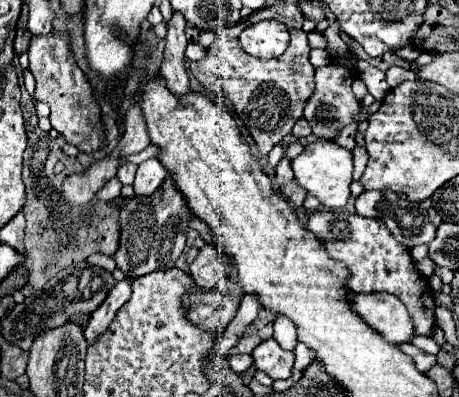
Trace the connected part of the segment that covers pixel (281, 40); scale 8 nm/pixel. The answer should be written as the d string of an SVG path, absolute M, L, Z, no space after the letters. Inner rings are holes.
M258 21L240 33L244 51L260 59L280 57L286 51L288 41L290 37L284 31L284 23L280 21Z

